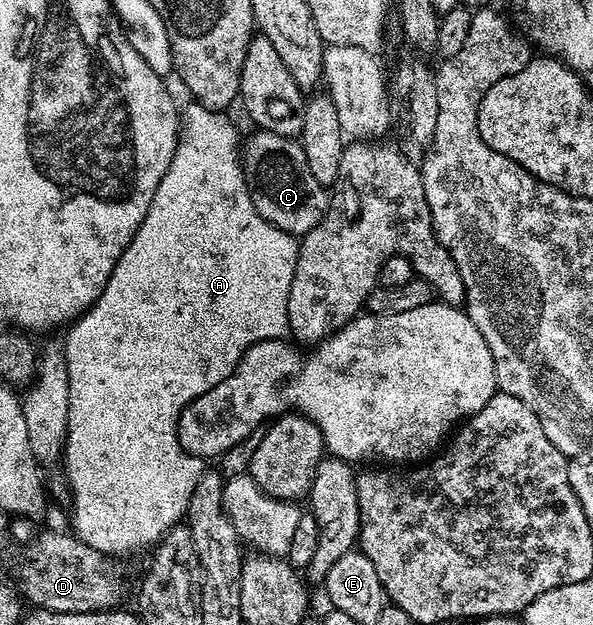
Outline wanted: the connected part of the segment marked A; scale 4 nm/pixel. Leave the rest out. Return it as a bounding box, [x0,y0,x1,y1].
[63,102,299,558]

